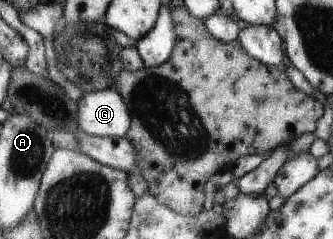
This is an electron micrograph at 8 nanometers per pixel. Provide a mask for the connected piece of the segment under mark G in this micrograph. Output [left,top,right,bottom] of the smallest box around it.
[75,86,131,137]

